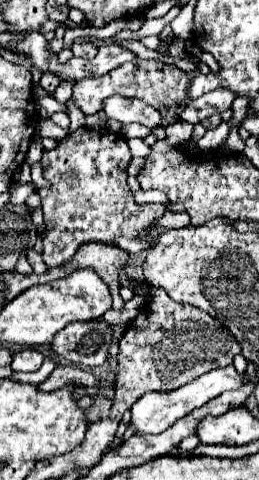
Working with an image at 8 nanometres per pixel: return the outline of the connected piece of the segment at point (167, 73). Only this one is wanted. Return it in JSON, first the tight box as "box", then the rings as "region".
{"box":[74,60,190,126],"region":[[[130,60],[126,64],[122,64],[120,68],[114,68],[112,72],[104,74],[104,76],[96,76],[96,78],[82,78],[76,82],[74,86],[74,100],[78,104],[78,108],[84,114],[96,114],[102,108],[102,100],[118,94],[124,98],[138,98],[144,100],[146,104],[150,104],[152,108],[156,108],[162,116],[160,126],[172,126],[174,122],[180,120],[180,114],[186,108],[186,100],[188,100],[188,88],[190,88],[190,78],[184,70],[180,70],[174,64],[162,64],[158,60]]]}

